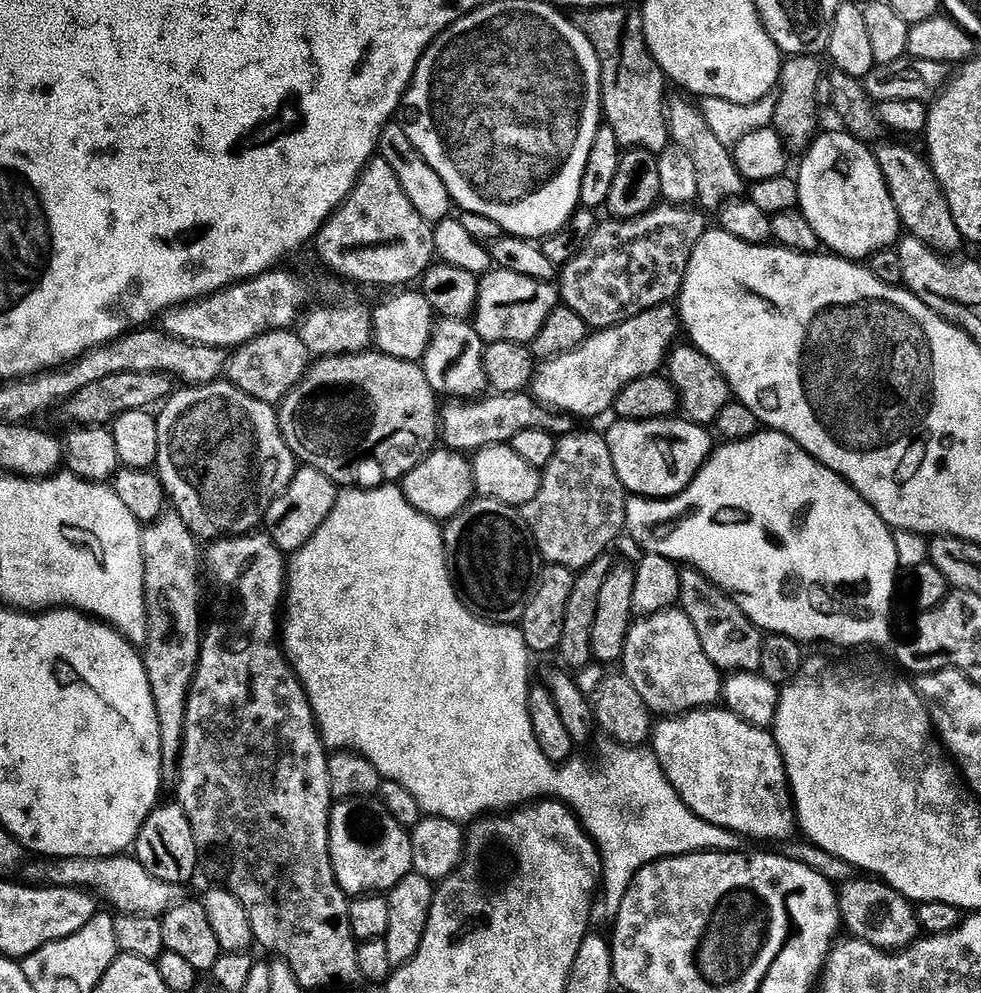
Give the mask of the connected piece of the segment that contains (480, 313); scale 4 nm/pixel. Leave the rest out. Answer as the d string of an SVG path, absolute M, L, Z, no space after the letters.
M492 270L488 277L481 279L476 293L474 309L474 327L476 335L485 345L498 342L531 345L540 333L546 318L555 308L561 307L560 293L555 283L548 284L547 279L535 280L519 276L513 272Z

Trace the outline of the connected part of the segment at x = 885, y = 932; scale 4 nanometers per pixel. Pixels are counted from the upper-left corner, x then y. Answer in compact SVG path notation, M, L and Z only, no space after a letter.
M876 878L848 880L839 885L840 919L843 927L857 941L868 943L883 950L904 950L915 944L921 935L920 924L916 921L913 901L888 887Z

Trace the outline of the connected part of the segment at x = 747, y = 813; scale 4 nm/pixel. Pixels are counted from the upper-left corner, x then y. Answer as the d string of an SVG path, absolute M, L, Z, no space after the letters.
M721 708L697 709L695 712L687 713L683 717L669 717L661 719L653 729L652 752L656 761L663 766L668 780L675 786L676 792L696 816L711 825L718 826L726 832L734 832L741 838L749 836L752 840L760 840L764 836L764 828L794 828L795 827L795 809L794 802L790 795L790 785L788 782L788 773L782 770L781 761L778 759L778 749L776 746L775 735L763 728L756 728L740 719L735 712Z

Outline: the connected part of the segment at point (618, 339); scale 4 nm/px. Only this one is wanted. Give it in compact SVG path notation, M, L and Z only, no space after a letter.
M661 306L630 316L613 328L593 331L574 351L563 352L535 369L530 395L540 408L552 414L565 412L568 416L581 416L584 420L600 416L615 405L626 384L643 376L655 376L665 367L674 344L672 339L681 328L677 309Z

